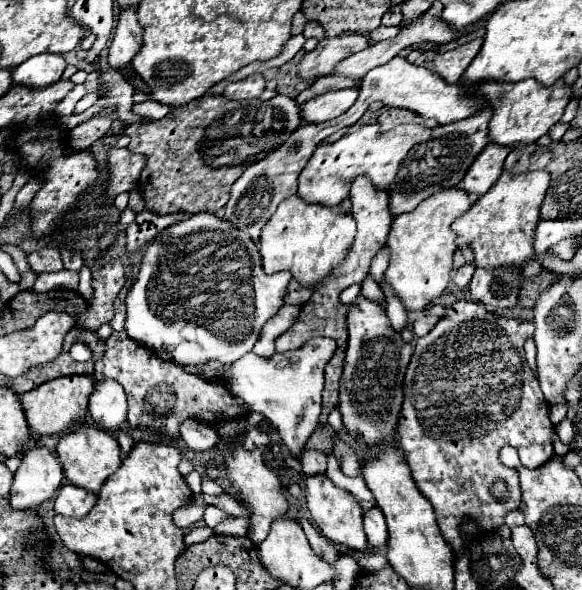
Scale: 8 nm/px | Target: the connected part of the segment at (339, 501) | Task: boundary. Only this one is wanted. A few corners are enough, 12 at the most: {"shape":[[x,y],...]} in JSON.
{"shape":[[283,442],[285,464],[305,478],[307,508],[321,534],[365,552],[355,496],[327,476],[305,476]]}

